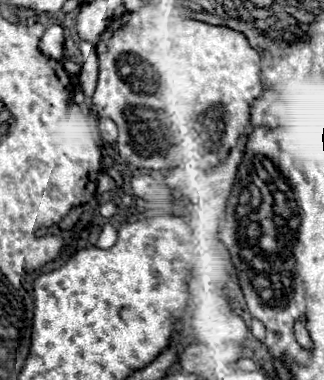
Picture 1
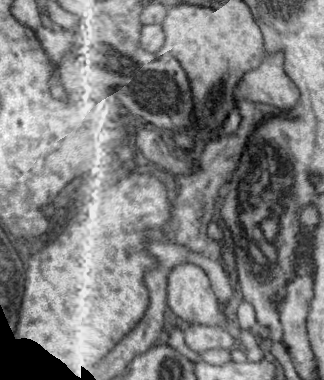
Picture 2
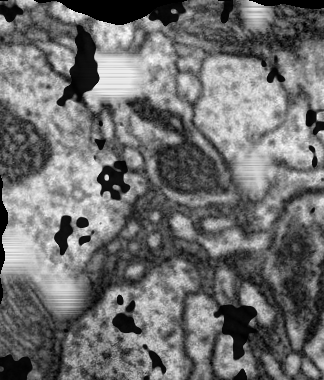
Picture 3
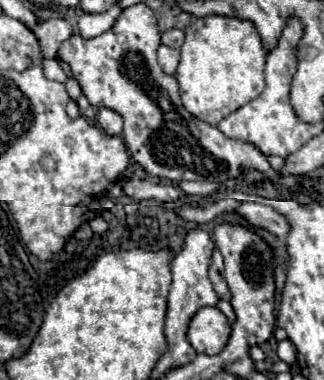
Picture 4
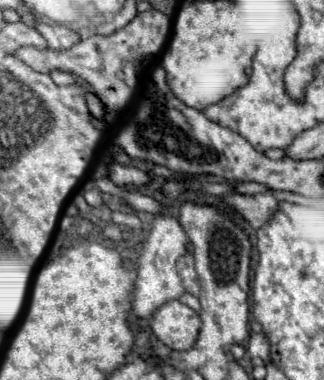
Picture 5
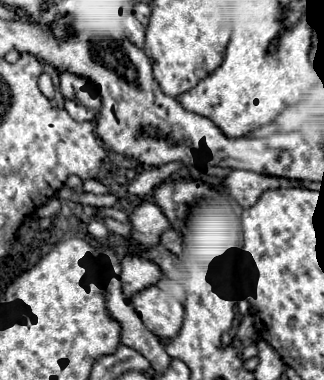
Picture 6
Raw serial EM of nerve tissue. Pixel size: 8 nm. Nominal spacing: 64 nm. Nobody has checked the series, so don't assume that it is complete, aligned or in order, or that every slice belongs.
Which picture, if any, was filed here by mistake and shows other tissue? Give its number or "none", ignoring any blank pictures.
none

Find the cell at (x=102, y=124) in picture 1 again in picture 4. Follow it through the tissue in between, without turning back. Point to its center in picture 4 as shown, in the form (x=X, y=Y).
(x=112, y=123)

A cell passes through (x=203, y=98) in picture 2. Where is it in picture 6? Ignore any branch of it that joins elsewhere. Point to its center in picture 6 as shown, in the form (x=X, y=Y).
(x=190, y=27)

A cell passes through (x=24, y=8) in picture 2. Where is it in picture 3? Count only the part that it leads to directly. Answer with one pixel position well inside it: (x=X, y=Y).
(x=64, y=62)

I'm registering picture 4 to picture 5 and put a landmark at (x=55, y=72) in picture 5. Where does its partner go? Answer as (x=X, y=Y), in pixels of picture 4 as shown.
(x=43, y=67)

